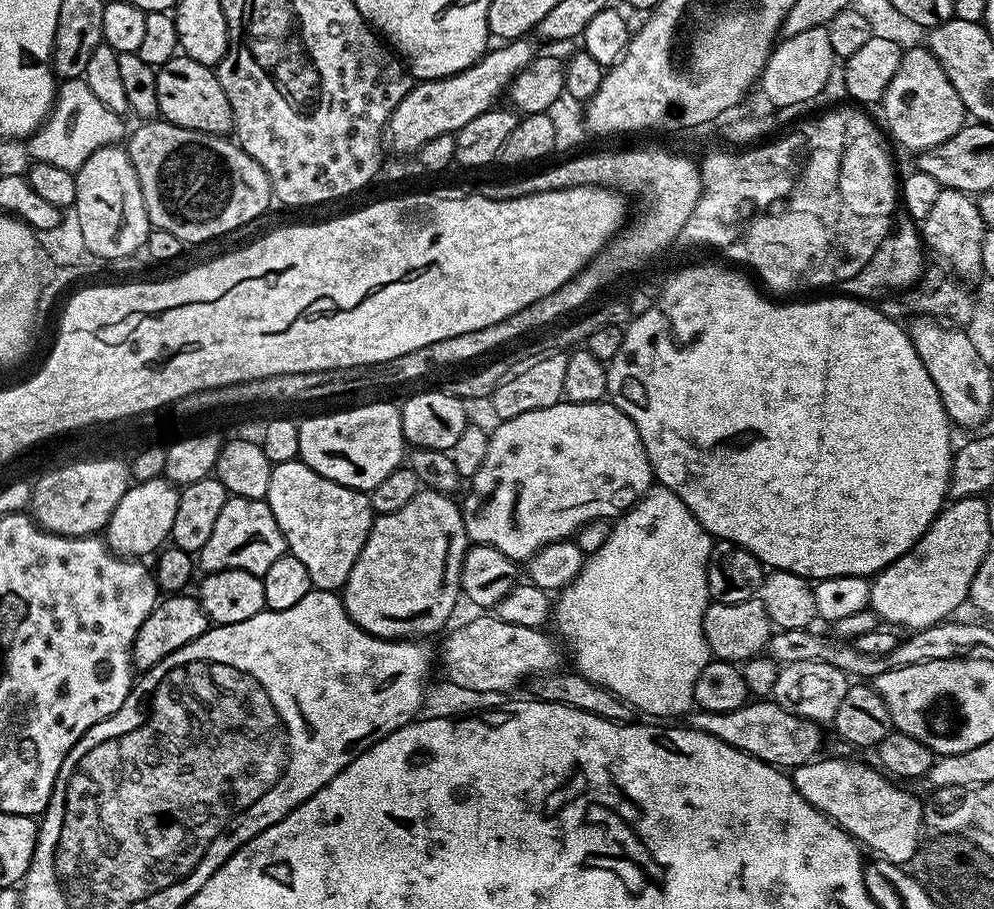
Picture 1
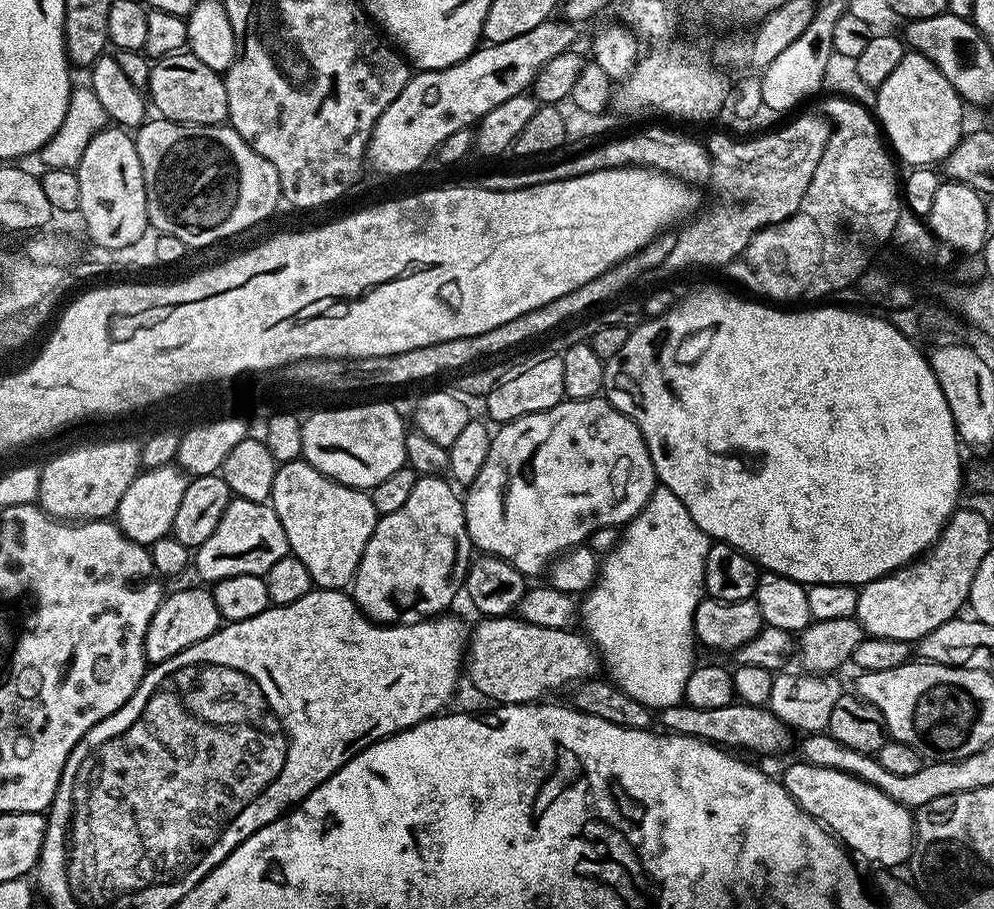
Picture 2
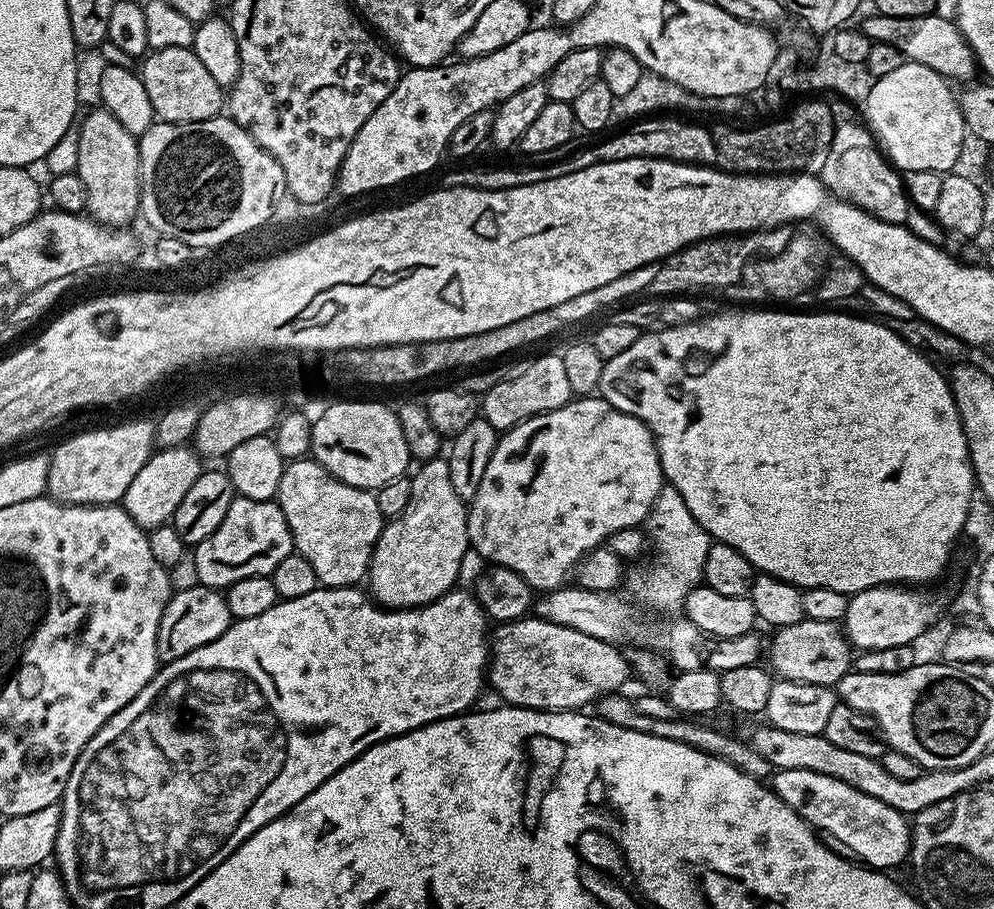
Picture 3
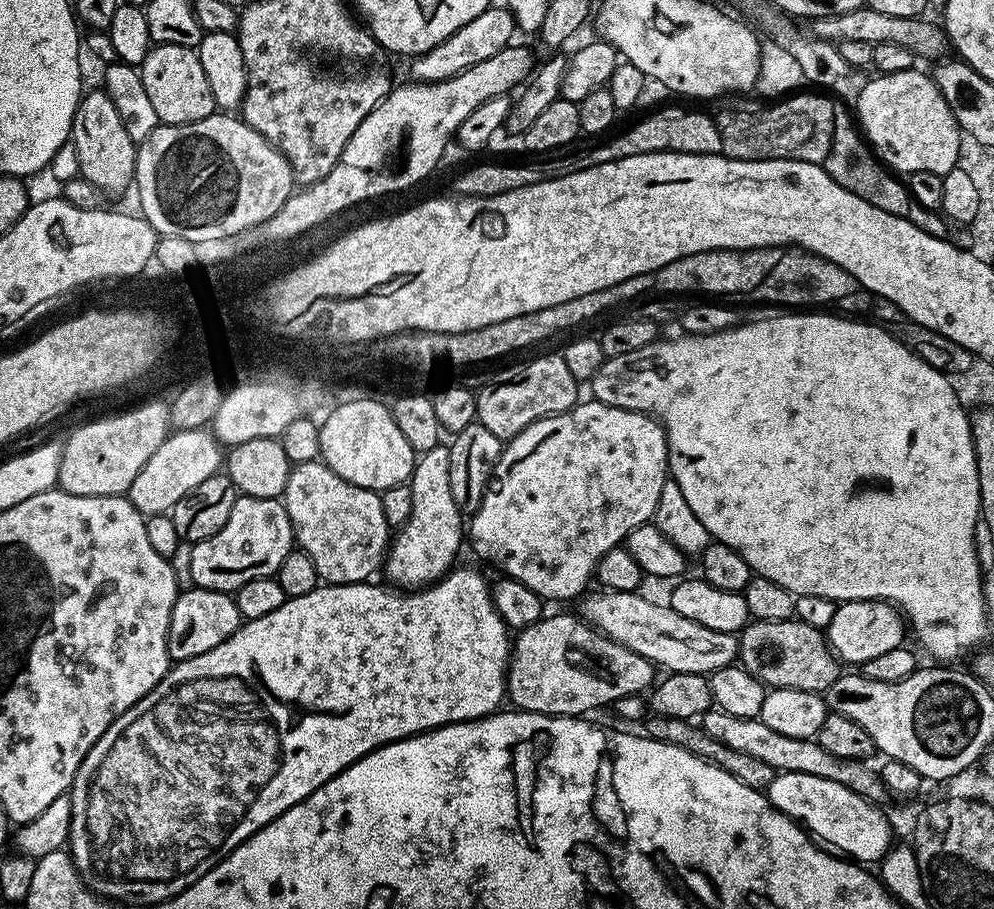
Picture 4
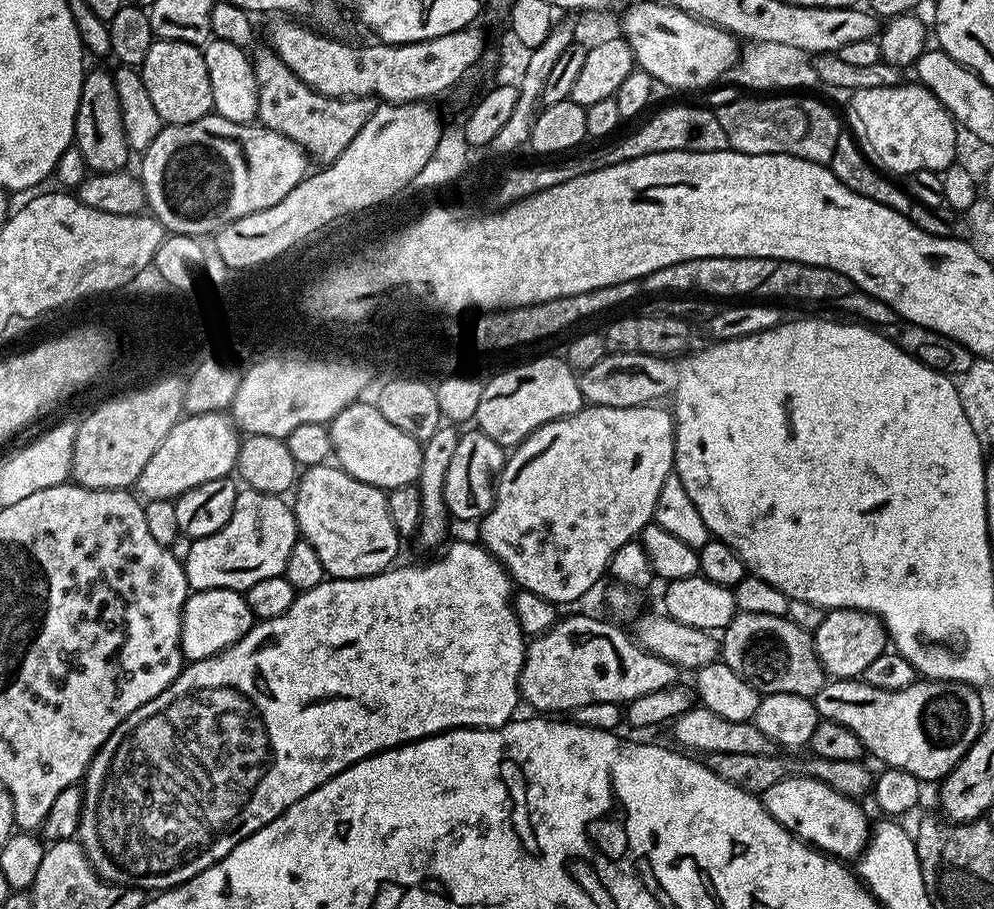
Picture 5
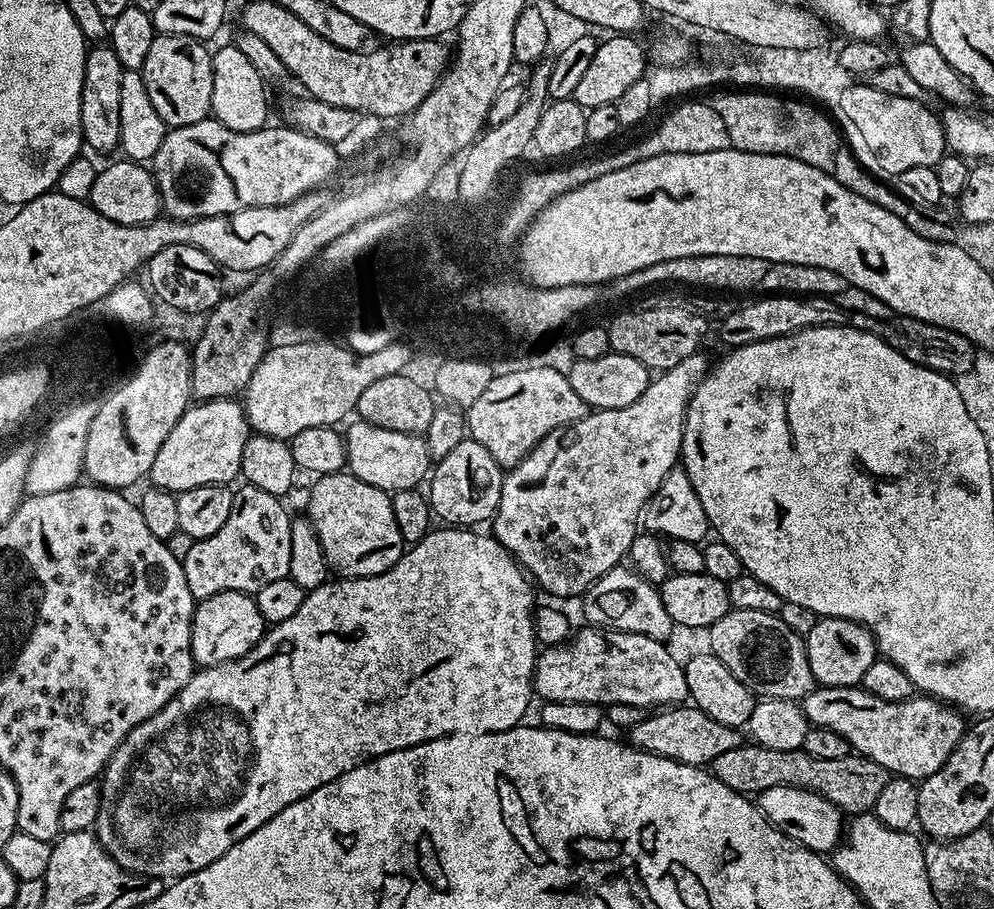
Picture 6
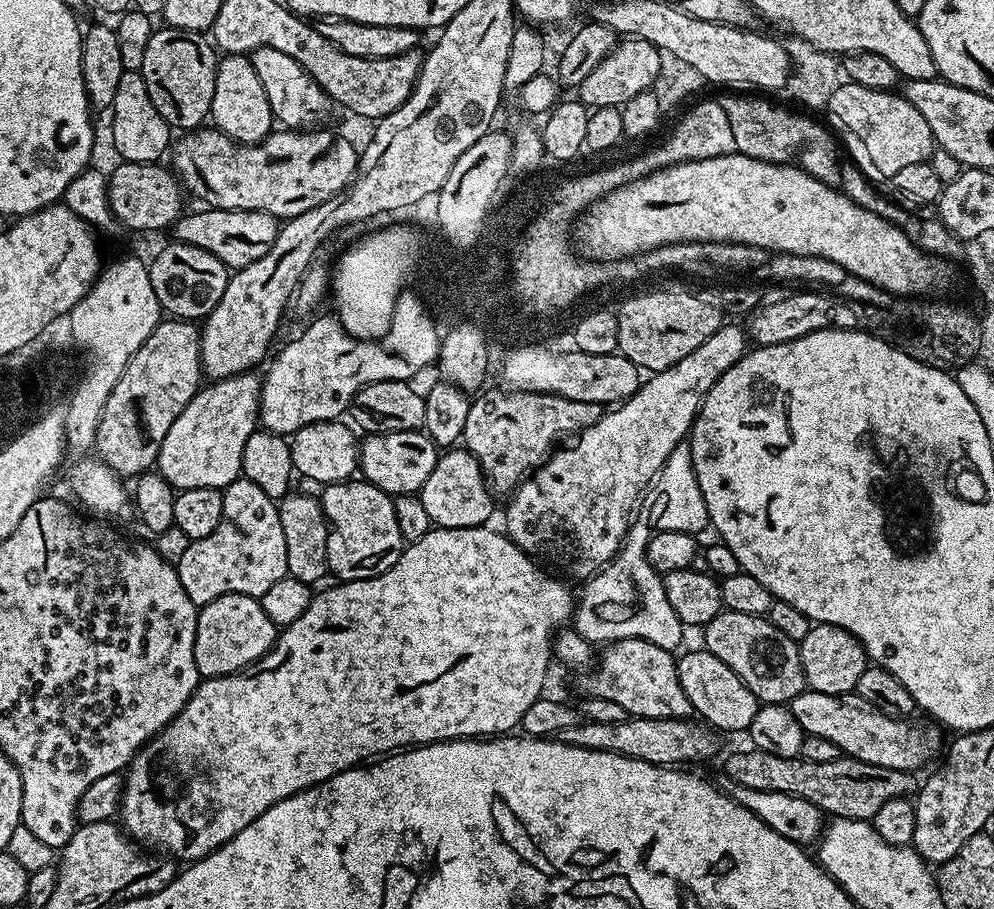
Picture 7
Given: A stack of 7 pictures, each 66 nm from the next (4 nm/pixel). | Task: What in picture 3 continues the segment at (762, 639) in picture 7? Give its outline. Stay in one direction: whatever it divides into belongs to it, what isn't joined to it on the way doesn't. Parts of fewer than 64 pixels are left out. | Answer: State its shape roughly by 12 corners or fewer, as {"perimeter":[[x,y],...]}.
{"perimeter":[[837,622],[775,629],[779,679],[830,688],[853,671]]}

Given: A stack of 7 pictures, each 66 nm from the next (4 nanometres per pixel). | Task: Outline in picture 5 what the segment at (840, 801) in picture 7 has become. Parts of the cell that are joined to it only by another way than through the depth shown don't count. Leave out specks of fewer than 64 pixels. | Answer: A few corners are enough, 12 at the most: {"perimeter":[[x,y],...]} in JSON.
{"perimeter":[[767,752],[706,756],[718,778],[763,794],[796,773],[843,796],[867,797],[874,772],[860,760],[796,760]]}

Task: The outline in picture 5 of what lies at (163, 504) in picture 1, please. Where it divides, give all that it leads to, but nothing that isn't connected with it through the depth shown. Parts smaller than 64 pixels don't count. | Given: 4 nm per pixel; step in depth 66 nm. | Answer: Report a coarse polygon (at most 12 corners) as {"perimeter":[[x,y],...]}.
{"perimeter":[[224,412],[176,421],[146,462],[139,495],[172,500],[237,467]]}

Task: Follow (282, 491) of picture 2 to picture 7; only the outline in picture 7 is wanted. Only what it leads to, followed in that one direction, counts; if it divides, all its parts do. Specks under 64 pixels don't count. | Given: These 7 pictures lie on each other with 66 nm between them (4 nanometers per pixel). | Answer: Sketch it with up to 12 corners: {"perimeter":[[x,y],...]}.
{"perimeter":[[363,478],[318,499],[335,579],[390,570],[406,547],[393,497]]}

